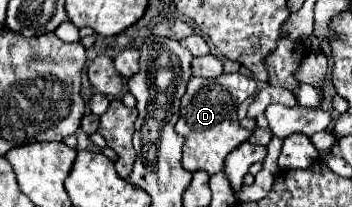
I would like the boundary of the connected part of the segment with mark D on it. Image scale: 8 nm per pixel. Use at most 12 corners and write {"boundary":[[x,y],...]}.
{"boundary":[[241,73],[191,77],[175,131],[187,171],[223,171],[251,137],[237,107],[257,91]]}

